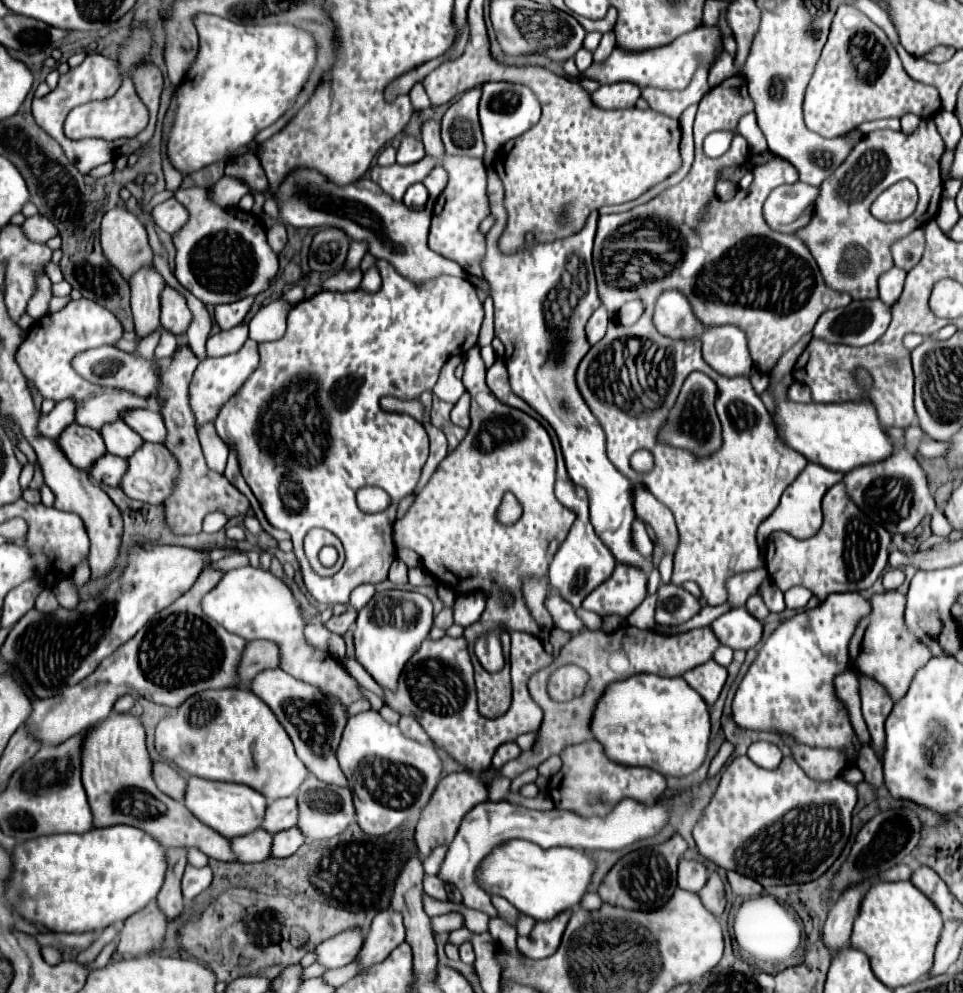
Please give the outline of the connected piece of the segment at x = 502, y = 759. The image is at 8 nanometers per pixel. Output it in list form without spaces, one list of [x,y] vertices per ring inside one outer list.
[[[507,742],[507,744],[499,746],[497,752],[495,752],[495,756],[493,756],[493,768],[499,770],[507,760],[517,758],[517,754],[521,754],[521,748],[517,744],[513,744],[513,742]]]

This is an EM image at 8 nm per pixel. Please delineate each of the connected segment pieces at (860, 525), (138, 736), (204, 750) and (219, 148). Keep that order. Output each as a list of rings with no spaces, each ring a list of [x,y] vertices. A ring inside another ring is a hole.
[[[839,482],[823,496],[823,526],[815,536],[797,540],[785,532],[773,532],[769,540],[767,570],[771,580],[783,592],[793,586],[805,586],[817,598],[825,600],[833,592],[865,590],[873,586],[887,566],[891,534],[861,512],[845,494],[845,484]]]
[[[111,714],[103,722],[89,730],[83,744],[83,786],[87,792],[89,808],[93,814],[93,828],[105,828],[113,824],[129,824],[145,830],[163,848],[199,848],[209,858],[233,862],[235,856],[229,848],[229,840],[199,822],[181,800],[165,796],[151,778],[151,758],[145,748],[145,730],[139,716]]]
[[[241,688],[205,690],[189,698],[157,724],[155,748],[191,776],[245,784],[261,792],[267,802],[293,796],[307,778],[305,764],[297,758],[287,732],[271,708],[251,690]]]
[[[198,14],[197,18],[194,18],[194,24],[197,32],[199,32],[199,54],[197,58],[191,62],[185,78],[179,82],[177,86],[177,108],[175,108],[175,116],[173,116],[173,126],[171,126],[171,132],[169,132],[169,160],[173,164],[175,170],[179,172],[197,172],[201,170],[203,166],[209,166],[225,156],[231,156],[239,146],[243,144],[249,144],[255,134],[267,126],[271,126],[279,116],[285,114],[285,110],[289,110],[297,98],[297,94],[301,92],[305,80],[307,80],[307,74],[311,72],[313,68],[313,62],[315,62],[315,40],[309,32],[305,30],[299,30],[295,26],[289,26],[289,24],[267,24],[267,26],[243,26],[243,24],[235,24],[231,20],[225,20],[221,16],[209,16],[208,14]]]

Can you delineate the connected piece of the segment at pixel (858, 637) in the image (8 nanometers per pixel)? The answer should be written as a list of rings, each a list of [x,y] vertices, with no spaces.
[[[891,590],[891,592],[875,594],[869,602],[871,602],[871,612],[859,620],[857,630],[849,644],[849,656],[853,662],[859,660],[859,672],[873,676],[879,684],[883,684],[889,690],[893,700],[899,700],[907,692],[913,674],[929,662],[931,658],[929,646],[917,642],[917,638],[909,634],[909,626],[905,626],[905,618],[903,618],[905,612],[903,594]]]

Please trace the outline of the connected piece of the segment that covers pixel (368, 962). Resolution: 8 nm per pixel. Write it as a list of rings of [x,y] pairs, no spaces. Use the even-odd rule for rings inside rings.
[[[391,908],[379,910],[371,922],[367,940],[357,956],[361,968],[367,970],[369,966],[383,962],[387,954],[395,950],[403,940],[405,940],[405,926],[403,926],[401,912],[395,912]]]

